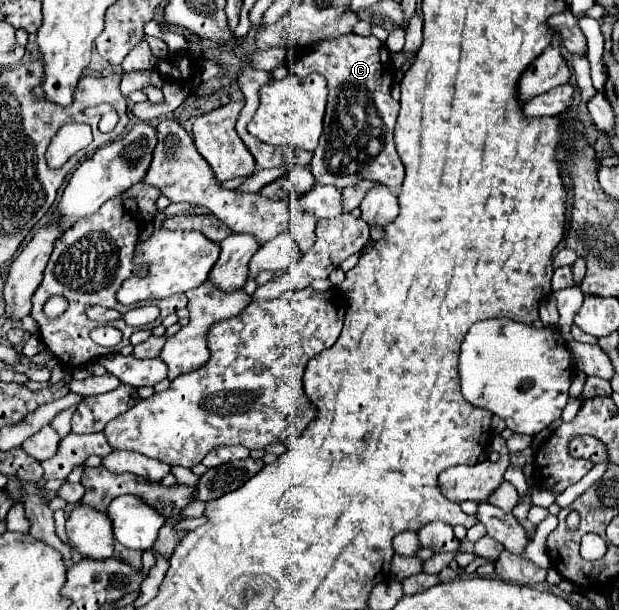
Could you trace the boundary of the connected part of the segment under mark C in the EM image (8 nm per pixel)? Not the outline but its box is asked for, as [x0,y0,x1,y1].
[285,34,403,190]

